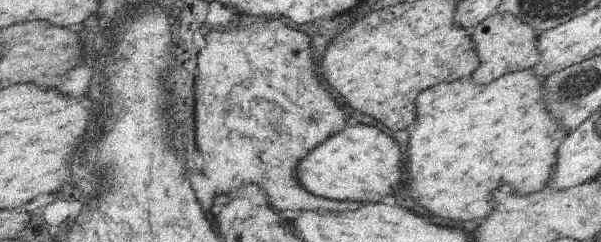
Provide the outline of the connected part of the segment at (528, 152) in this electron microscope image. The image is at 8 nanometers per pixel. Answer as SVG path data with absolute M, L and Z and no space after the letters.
M526 68L515 72L508 72L489 84L477 84L471 76L451 81L450 83L437 84L417 98L417 124L409 134L409 150L407 150L408 161L404 164L404 184L409 184L409 190L417 192L417 200L427 208L431 214L439 218L451 218L455 220L477 220L486 218L498 205L499 196L505 195L506 190L515 191L518 195L531 194L547 188L550 178L553 176L558 159L558 148L565 140L568 132L560 125L560 122L550 113L546 107L544 82L546 78L538 77L532 68Z

